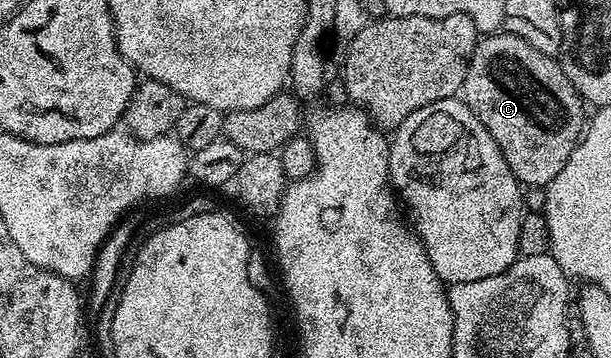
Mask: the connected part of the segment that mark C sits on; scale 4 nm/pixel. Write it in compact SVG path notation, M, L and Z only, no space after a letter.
M508 32L490 34L478 41L467 68L463 101L479 124L487 128L499 152L503 152L507 168L525 188L544 188L559 176L587 122L583 99L567 80L560 61L552 54L539 52L527 38Z

